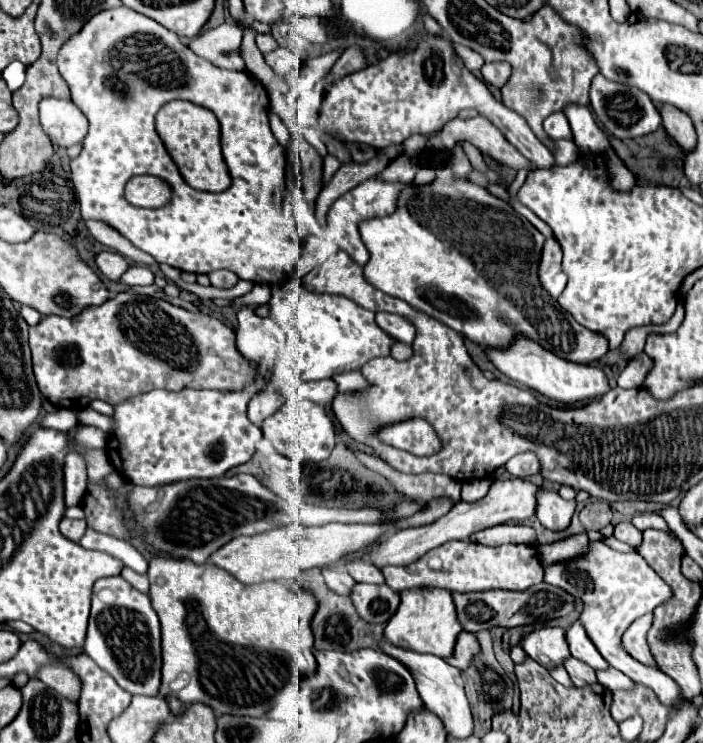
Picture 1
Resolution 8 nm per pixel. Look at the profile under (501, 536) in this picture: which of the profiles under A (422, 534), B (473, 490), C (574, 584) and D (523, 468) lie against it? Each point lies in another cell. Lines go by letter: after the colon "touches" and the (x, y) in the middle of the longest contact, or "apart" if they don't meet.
A: touches (495, 524)
B: apart
C: apart
D: apart

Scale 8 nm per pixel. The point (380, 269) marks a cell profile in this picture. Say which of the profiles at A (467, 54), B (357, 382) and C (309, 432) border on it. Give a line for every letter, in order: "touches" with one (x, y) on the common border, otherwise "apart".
A: apart
B: apart
C: apart

